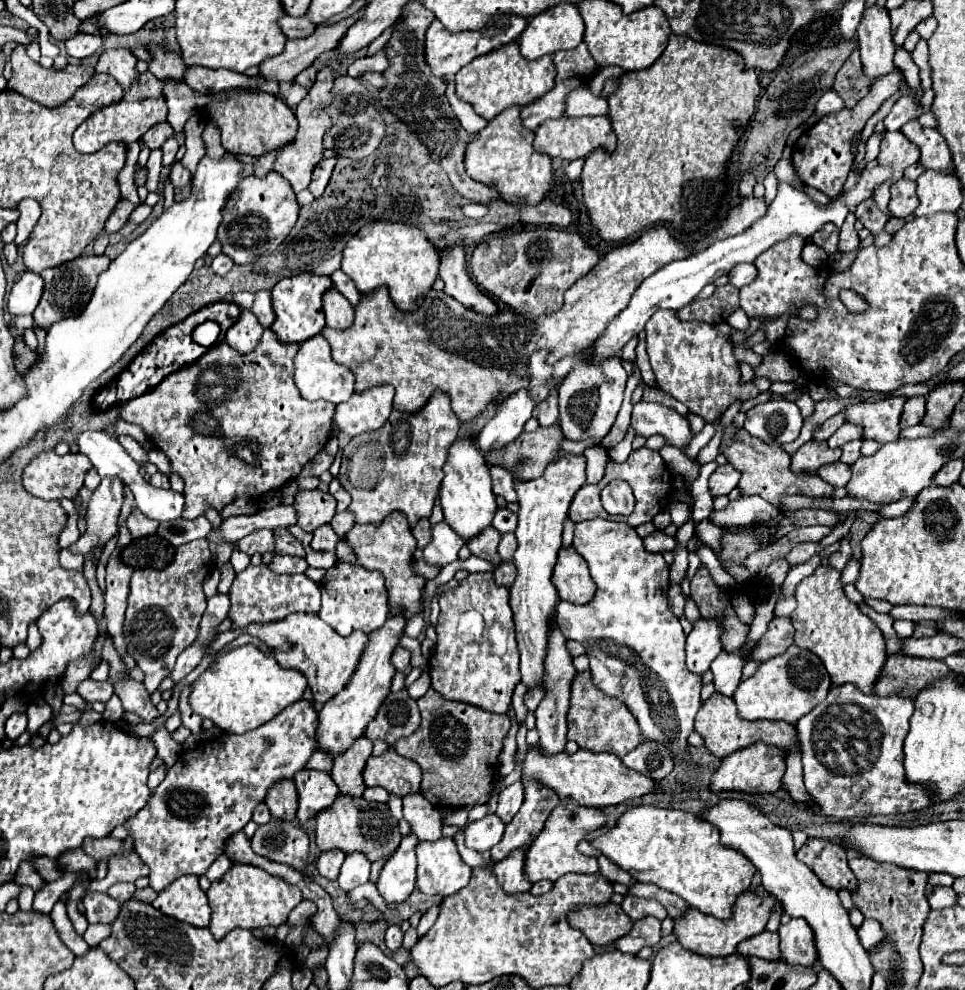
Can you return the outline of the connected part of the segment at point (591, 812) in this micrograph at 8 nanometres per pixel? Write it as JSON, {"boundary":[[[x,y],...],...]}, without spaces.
{"boundary":[[[559,803],[553,809],[553,815],[549,815],[543,831],[535,837],[533,845],[527,851],[527,861],[525,861],[525,875],[529,881],[539,881],[539,879],[549,879],[555,881],[565,873],[597,873],[599,865],[595,857],[587,857],[577,851],[577,843],[585,839],[587,833],[601,829],[607,825],[607,817],[603,811],[579,805],[579,803]]]}

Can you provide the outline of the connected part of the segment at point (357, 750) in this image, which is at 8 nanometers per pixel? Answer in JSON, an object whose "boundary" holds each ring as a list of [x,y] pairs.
{"boundary":[[[361,737],[361,739],[357,739],[357,743],[353,743],[353,749],[345,751],[345,755],[339,755],[335,759],[331,777],[343,795],[349,795],[353,799],[363,795],[365,783],[363,783],[361,773],[367,765],[367,759],[371,757],[371,749],[373,749],[373,743],[369,743],[369,739],[365,739],[365,737]]]}

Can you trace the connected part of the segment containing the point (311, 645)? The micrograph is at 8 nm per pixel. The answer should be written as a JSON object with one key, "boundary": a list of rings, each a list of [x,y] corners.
{"boundary":[[[289,615],[289,619],[281,619],[281,623],[269,623],[269,627],[249,627],[249,635],[267,643],[281,667],[301,671],[309,681],[315,703],[319,705],[325,705],[347,687],[369,641],[367,633],[363,631],[353,631],[349,637],[337,635],[337,631],[323,623],[319,615]]]}

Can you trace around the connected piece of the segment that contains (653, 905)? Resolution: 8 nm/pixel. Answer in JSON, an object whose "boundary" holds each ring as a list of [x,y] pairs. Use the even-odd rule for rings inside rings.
{"boundary":[[[627,895],[621,903],[623,911],[633,919],[633,921],[639,921],[647,915],[653,915],[657,919],[665,919],[667,917],[667,911],[665,907],[655,901],[655,899],[643,899],[643,897],[633,897],[633,895]]]}

